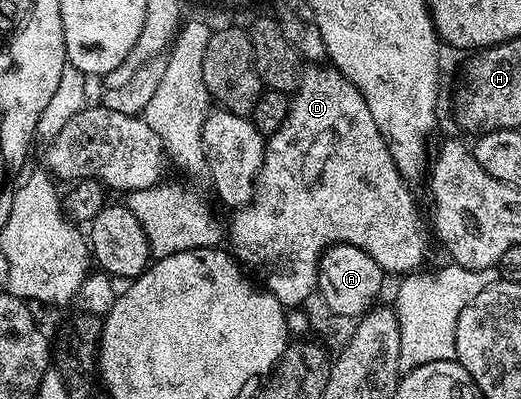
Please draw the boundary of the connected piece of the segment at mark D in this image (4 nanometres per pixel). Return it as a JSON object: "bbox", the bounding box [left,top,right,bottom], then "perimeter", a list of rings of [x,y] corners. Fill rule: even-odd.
{"bbox":[227,65,425,309],"perimeter":[[[332,65],[306,66],[302,70],[301,81],[297,85],[297,90],[292,92],[286,119],[279,125],[277,132],[268,136],[263,165],[257,175],[257,189],[253,193],[252,201],[246,207],[238,207],[232,212],[233,220],[229,223],[229,233],[227,229],[227,237],[228,239],[230,237],[233,241],[232,254],[260,280],[264,290],[272,293],[281,302],[282,307],[286,309],[300,308],[301,302],[309,294],[312,296],[316,292],[317,264],[321,258],[321,252],[337,243],[355,245],[359,249],[363,249],[363,253],[367,253],[367,257],[375,259],[382,272],[394,271],[397,277],[416,272],[422,266],[420,263],[425,259],[425,227],[421,224],[421,215],[417,212],[416,205],[413,204],[413,195],[409,192],[409,187],[410,184],[399,173],[399,169],[389,152],[389,146],[385,144],[385,138],[381,136],[380,129],[375,125],[375,117],[371,117],[371,109],[367,109],[367,101],[363,101],[357,86]]]}

